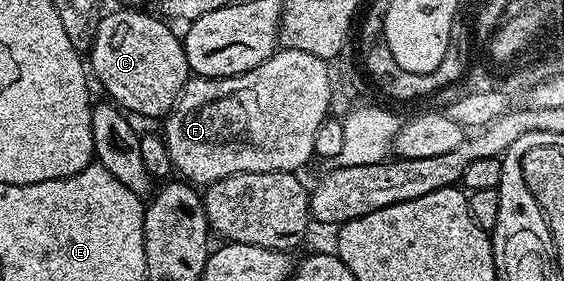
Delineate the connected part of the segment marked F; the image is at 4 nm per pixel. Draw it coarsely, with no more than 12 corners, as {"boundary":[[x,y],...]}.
{"boundary":[[298,48],[190,78],[164,117],[194,186],[314,159]]}

